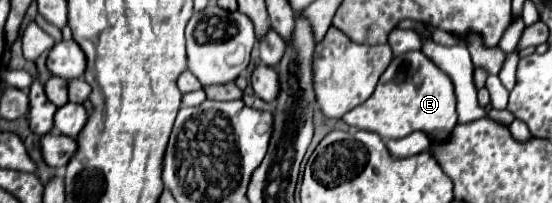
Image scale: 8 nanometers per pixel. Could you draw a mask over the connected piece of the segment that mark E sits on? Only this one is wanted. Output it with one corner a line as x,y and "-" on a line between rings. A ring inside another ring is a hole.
409,52
405,56
401,54
399,58
391,60
389,68
379,78
375,92
363,104
359,104
359,108
347,112
343,120
349,126
377,132
383,140
403,138
415,130
425,132
431,140
445,140
457,124
453,84
443,70
423,56
423,52
-
437,132
443,136
437,136

